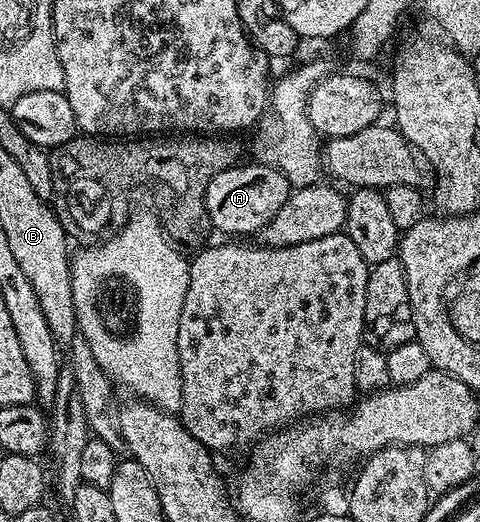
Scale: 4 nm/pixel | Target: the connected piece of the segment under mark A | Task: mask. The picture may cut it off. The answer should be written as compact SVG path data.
M239 162L233 168L224 170L208 182L206 191L206 213L211 229L215 233L227 232L230 238L252 237L262 231L272 218L276 217L291 194L290 179L270 164Z

